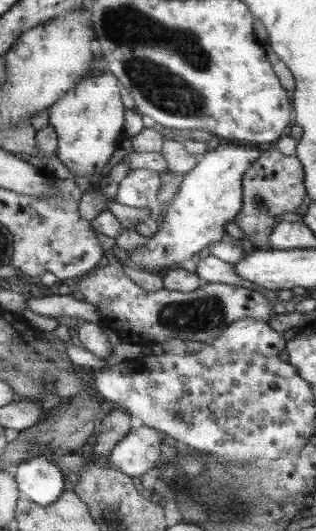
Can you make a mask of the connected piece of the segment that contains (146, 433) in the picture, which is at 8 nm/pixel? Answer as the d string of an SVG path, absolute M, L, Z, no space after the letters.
M147 425L131 429L111 451L106 464L116 467L129 477L141 477L161 459L164 434Z

